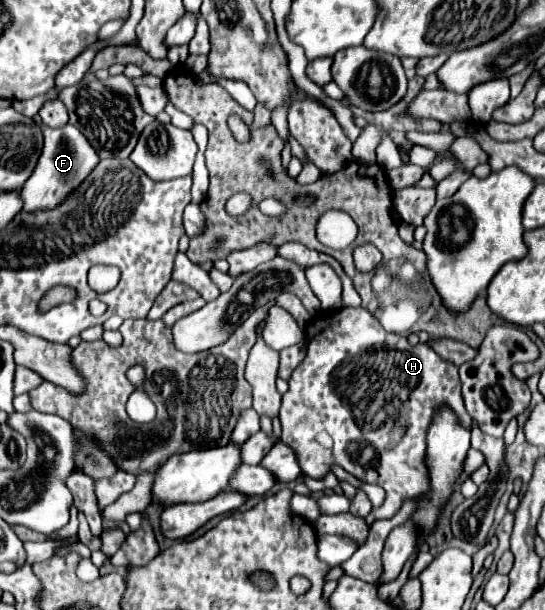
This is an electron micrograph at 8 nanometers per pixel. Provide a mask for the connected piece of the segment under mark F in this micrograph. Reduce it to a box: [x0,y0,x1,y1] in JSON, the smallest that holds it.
[21,124,99,212]

